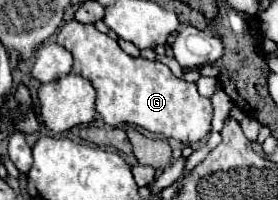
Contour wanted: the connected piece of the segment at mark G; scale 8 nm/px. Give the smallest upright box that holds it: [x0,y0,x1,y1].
[55,19,213,143]

